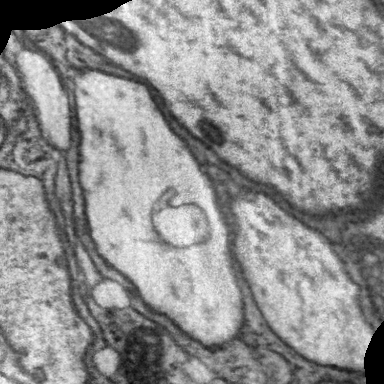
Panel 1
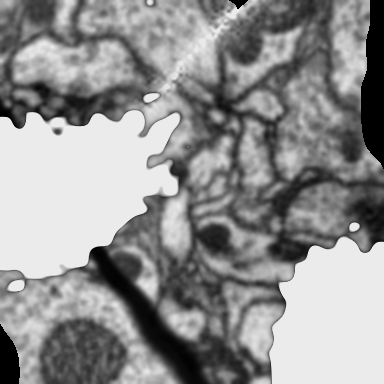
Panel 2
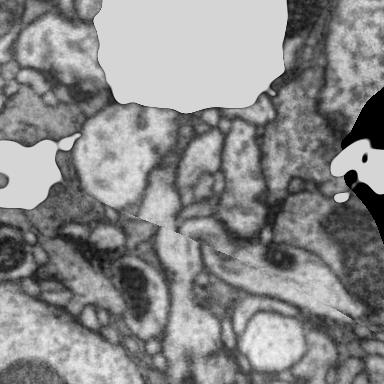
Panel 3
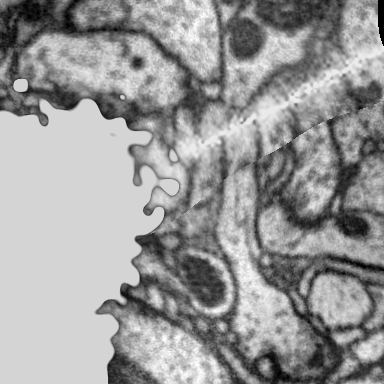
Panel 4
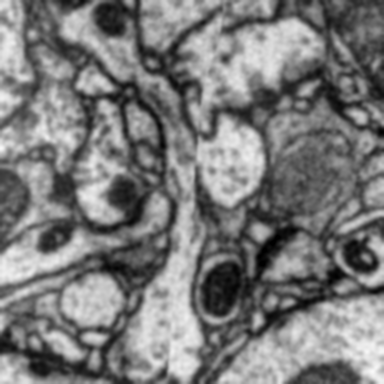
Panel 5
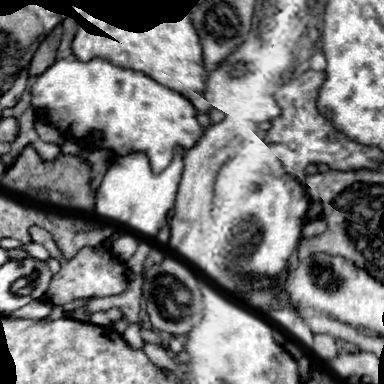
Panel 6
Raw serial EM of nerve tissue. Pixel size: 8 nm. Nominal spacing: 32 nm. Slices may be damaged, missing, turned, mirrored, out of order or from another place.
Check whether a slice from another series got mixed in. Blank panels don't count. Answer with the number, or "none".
1

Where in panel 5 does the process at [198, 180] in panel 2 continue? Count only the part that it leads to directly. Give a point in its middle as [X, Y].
[141, 127]

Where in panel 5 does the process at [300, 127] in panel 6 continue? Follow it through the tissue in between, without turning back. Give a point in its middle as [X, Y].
[53, 118]

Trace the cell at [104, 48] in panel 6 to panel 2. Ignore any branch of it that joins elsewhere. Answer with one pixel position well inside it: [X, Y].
[166, 27]

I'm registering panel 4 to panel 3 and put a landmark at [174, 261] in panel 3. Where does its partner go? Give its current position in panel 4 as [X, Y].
[236, 250]

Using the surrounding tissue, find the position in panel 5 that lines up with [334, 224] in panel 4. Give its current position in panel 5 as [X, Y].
[79, 229]

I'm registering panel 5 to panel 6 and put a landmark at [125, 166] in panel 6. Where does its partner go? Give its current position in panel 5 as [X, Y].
[239, 127]

